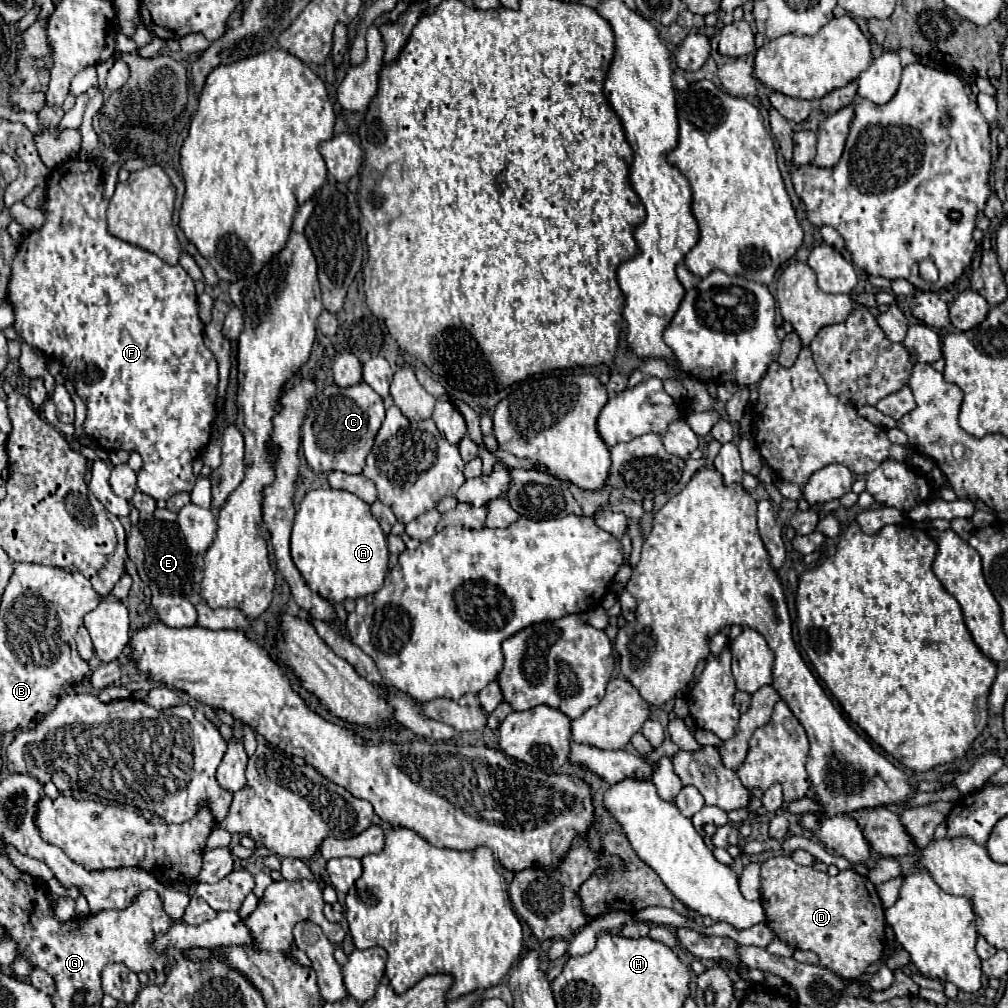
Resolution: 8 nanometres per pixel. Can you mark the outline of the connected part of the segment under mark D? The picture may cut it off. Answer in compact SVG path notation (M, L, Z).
M771 857L761 867L761 903L767 915L767 925L771 931L783 939L787 945L797 945L799 949L807 949L819 955L821 965L827 965L835 973L847 979L857 979L863 975L871 961L881 957L885 949L885 915L883 903L877 899L875 885L853 869L839 871L835 877L813 867L797 865L791 857Z

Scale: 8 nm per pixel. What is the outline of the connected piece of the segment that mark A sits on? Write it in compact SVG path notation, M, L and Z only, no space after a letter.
M315 489L303 497L291 533L291 555L309 589L331 603L343 603L345 599L357 599L377 593L383 587L389 559L387 535L371 515L371 507L357 495L337 489Z

